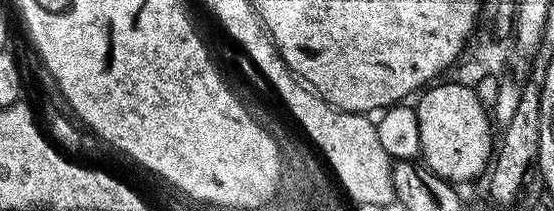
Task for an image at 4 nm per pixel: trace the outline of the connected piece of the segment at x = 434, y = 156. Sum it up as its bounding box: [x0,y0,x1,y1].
[415,80,495,184]

